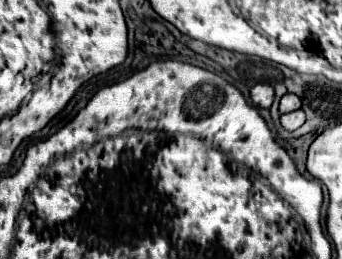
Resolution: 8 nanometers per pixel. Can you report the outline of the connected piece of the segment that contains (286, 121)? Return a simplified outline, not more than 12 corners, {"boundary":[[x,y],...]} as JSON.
{"boundary":[[304,111],[286,113],[280,117],[286,131],[304,125]]}

